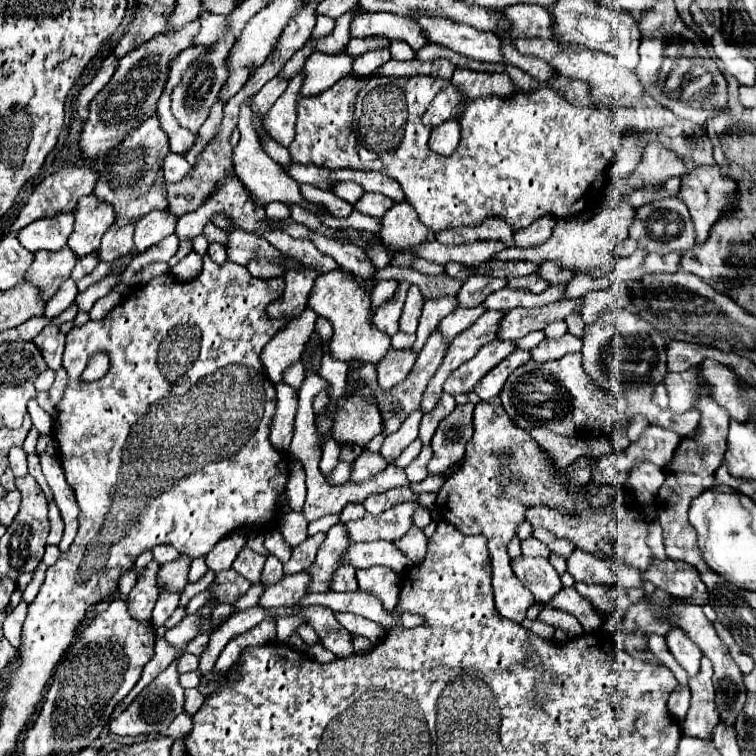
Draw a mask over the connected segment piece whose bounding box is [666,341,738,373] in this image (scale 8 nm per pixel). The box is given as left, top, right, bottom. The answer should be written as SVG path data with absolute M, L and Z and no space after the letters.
M668 341L668 371L686 371L692 367L698 367L702 359L712 359L718 361L720 365L726 365L734 369L738 365L738 355L736 353L724 353L714 347L702 347L696 343L684 343L684 341Z

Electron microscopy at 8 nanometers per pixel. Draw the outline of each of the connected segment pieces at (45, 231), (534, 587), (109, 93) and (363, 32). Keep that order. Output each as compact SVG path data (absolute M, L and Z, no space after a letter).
M60 213L58 217L30 223L26 229L22 229L18 233L18 241L30 253L44 251L44 249L46 251L58 251L58 249L66 247L66 241L70 237L72 227L74 227L74 215L72 213Z
M516 557L510 559L510 567L514 575L522 581L526 589L532 591L538 603L550 603L554 595L562 589L560 575L542 557Z
M198 19L184 25L172 35L160 33L148 43L130 51L126 57L122 57L110 83L98 93L98 97L94 97L94 101L90 101L90 115L84 121L80 133L80 151L84 153L84 157L98 159L100 155L104 155L104 149L118 147L120 141L124 141L138 125L142 125L152 115L150 109L156 109L156 101L166 85L170 59L174 59L182 49L190 47L196 33Z
M364 13L362 17L356 17L352 21L350 35L352 37L374 37L376 35L376 37L388 37L388 39L402 39L414 51L430 43L414 19L406 19L394 13Z

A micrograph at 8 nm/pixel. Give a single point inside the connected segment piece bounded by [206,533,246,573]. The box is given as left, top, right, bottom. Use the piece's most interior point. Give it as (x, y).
(221, 557)

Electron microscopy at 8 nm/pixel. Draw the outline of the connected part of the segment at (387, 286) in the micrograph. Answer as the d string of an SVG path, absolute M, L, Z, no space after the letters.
M378 281L376 287L374 287L374 301L370 305L370 309L378 309L384 301L388 301L390 297L394 297L394 291L396 291L398 283L396 281Z

